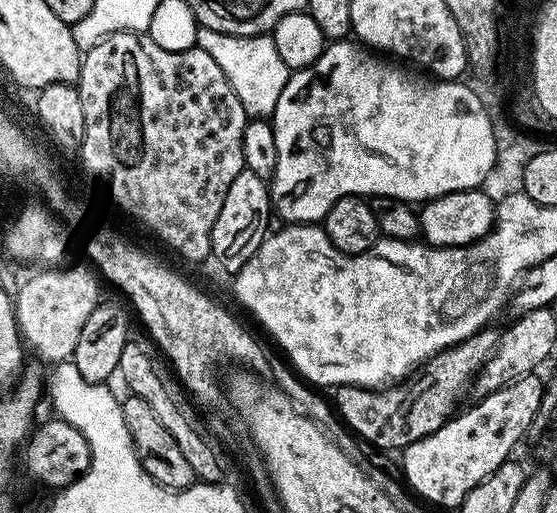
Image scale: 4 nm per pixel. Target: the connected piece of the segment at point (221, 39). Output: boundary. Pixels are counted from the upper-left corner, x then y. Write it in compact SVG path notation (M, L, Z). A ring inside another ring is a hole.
M199 27L197 47L216 58L216 66L224 70L224 78L228 78L232 90L236 90L236 98L240 98L247 117L273 117L276 102L280 102L280 94L284 94L284 86L292 71L284 66L280 53L276 51L273 35L229 36L211 28Z

